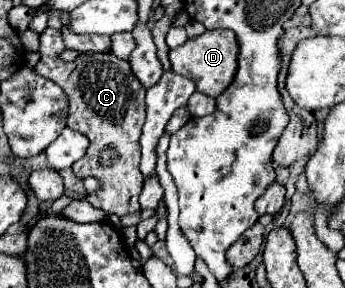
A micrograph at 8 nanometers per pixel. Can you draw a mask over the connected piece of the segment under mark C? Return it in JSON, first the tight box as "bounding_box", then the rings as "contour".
{"bounding_box":[35,27,145,217],"contour":[[[47,27],[41,33],[41,61],[35,71],[41,77],[57,83],[69,97],[69,119],[67,127],[89,137],[91,145],[87,153],[73,165],[77,177],[95,177],[99,189],[87,195],[87,201],[107,213],[119,217],[137,213],[139,195],[143,189],[143,173],[139,171],[139,135],[145,123],[145,87],[133,75],[129,61],[123,61],[107,53],[85,53],[73,63],[59,57],[65,49],[59,29]]]}

